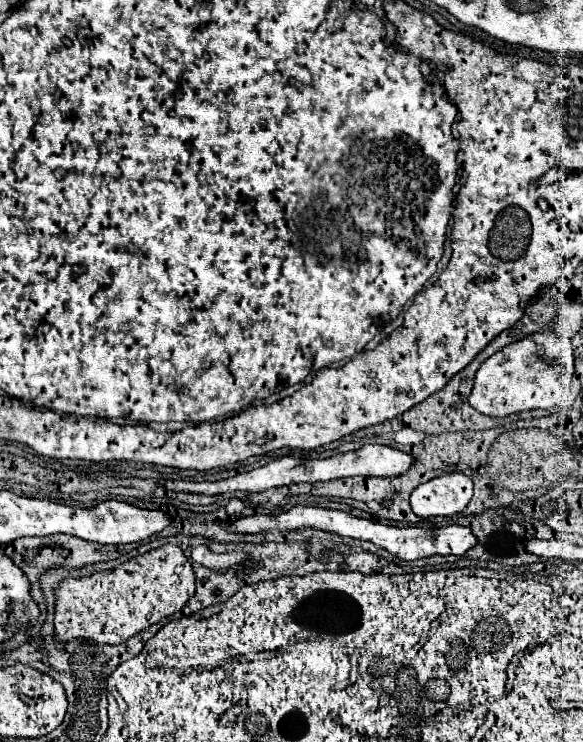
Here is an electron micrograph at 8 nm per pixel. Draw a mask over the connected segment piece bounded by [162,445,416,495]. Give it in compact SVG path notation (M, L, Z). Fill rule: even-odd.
M364 445L356 451L334 455L328 459L318 459L318 461L302 461L296 457L280 457L260 469L214 481L214 483L188 483L188 481L162 481L168 489L172 491L192 491L192 493L206 493L206 495L216 495L216 493L226 493L226 491L250 491L250 493L260 493L268 491L270 487L282 487L282 485L292 485L292 483L316 483L316 481L332 481L332 479L342 479L342 477L400 477L408 473L416 465L416 457L404 451L398 451L388 445Z

